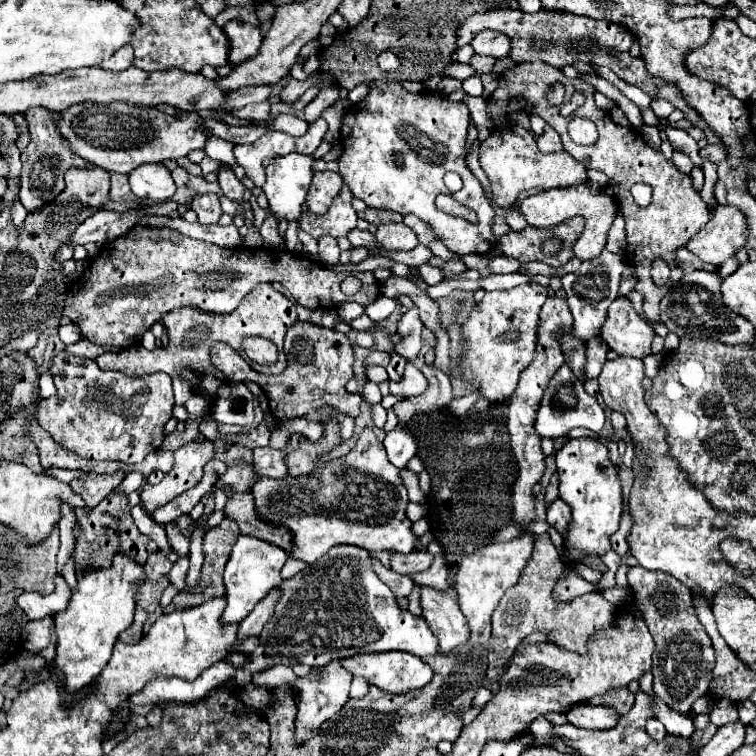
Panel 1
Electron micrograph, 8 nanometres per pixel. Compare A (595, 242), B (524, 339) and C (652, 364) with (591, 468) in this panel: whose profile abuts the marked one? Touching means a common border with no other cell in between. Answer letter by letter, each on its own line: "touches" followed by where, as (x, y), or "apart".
A: apart
B: apart
C: apart

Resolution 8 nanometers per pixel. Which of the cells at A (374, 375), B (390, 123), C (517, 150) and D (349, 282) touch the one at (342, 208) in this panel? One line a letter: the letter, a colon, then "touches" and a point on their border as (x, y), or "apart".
A: apart
B: touches (349, 189)
C: apart
D: apart

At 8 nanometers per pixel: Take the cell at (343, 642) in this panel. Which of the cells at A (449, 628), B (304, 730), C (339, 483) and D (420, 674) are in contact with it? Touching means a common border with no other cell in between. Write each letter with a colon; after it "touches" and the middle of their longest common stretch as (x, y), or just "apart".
A: touches (431, 631)
B: touches (326, 664)
C: touches (342, 544)
D: touches (383, 652)

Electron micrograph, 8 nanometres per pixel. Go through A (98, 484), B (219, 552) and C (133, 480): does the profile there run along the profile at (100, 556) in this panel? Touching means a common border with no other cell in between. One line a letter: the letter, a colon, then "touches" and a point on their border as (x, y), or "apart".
A: touches (102, 499)
B: apart
C: touches (121, 492)

